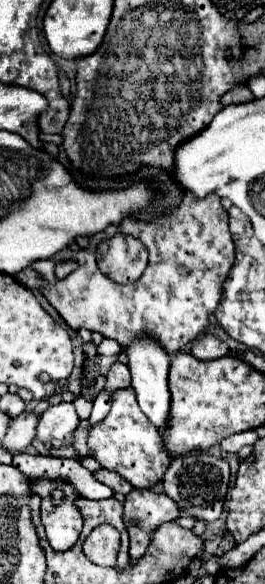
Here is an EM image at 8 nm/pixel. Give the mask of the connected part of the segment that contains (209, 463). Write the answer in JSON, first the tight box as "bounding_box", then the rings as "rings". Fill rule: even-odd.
{"bounding_box":[162,454,230,522],"rings":[[[186,454],[176,460],[172,460],[170,468],[166,470],[162,484],[164,492],[184,510],[188,516],[204,522],[214,522],[222,514],[224,498],[226,498],[226,488],[230,480],[230,466],[222,458],[210,456],[210,454]]]}

